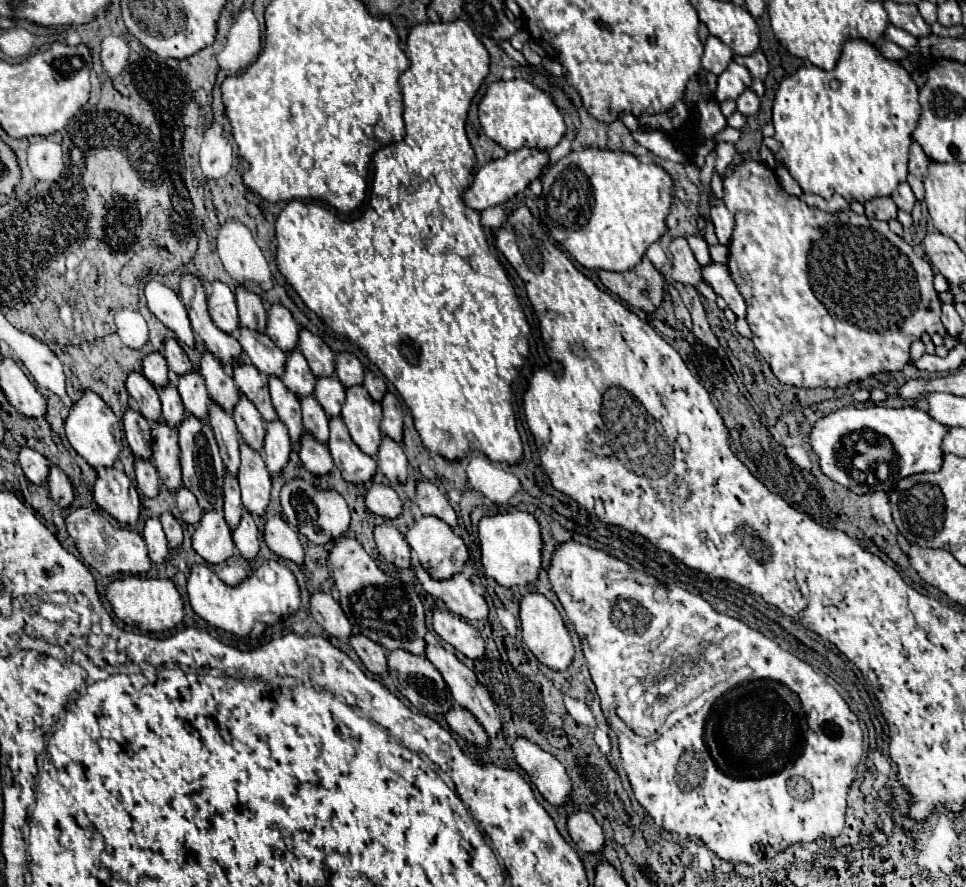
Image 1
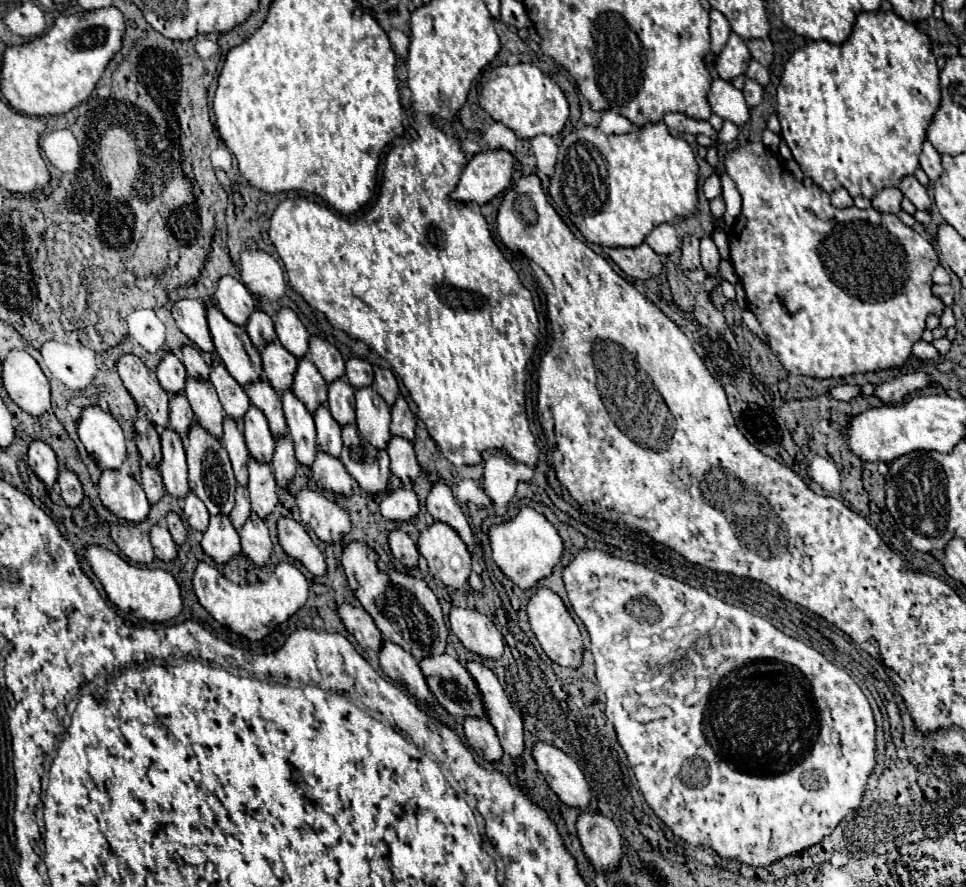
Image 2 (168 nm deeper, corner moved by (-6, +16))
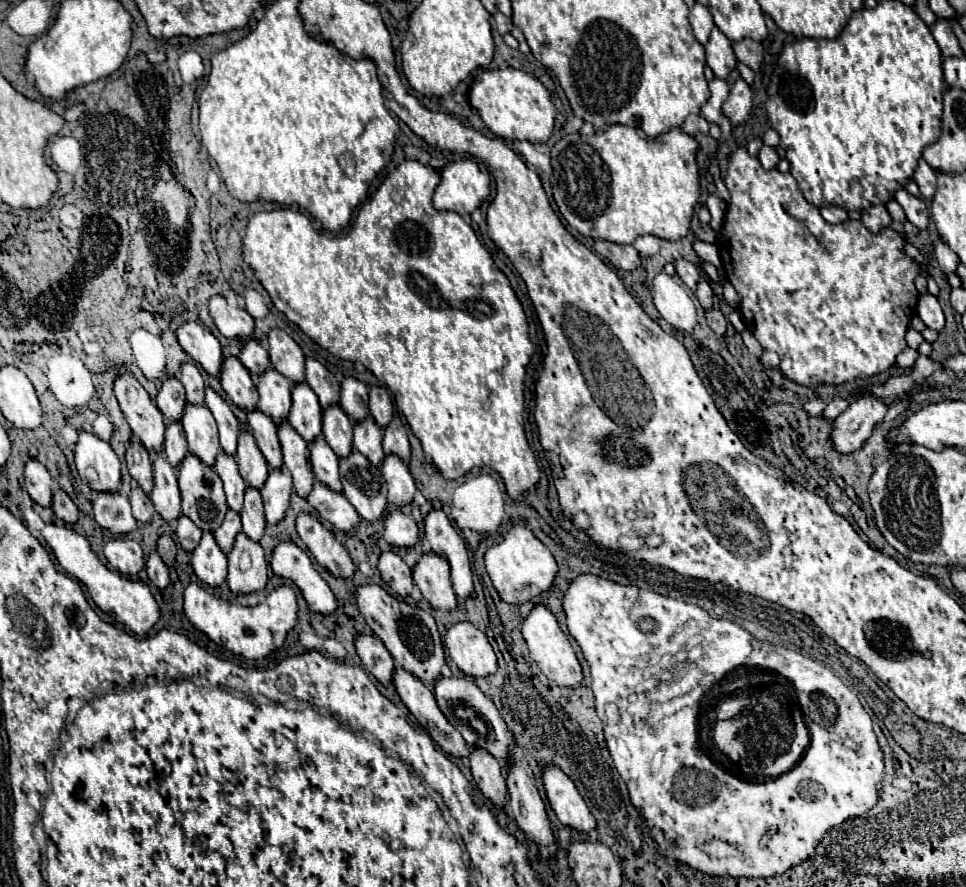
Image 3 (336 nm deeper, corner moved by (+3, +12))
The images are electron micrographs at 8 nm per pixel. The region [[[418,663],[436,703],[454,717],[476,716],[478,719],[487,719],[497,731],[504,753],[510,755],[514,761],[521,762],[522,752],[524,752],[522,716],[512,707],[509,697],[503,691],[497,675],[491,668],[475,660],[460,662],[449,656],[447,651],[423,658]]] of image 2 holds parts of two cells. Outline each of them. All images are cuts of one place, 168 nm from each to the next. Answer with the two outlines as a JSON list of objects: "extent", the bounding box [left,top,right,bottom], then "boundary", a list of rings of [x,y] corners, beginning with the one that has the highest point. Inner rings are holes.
[{"extent":[418,651,486,719],"boundary":[[[446,651],[440,655],[423,658],[418,663],[436,703],[440,704],[449,714],[461,718],[476,716],[478,719],[486,719],[486,709],[483,709],[479,689],[458,659],[449,656]]]},{"extent":[461,660,524,762],"boundary":[[[465,660],[461,662],[475,685],[486,709],[486,719],[497,731],[502,750],[516,762],[521,762],[524,752],[524,724],[522,716],[512,707],[511,702],[497,675],[482,662]]]}]

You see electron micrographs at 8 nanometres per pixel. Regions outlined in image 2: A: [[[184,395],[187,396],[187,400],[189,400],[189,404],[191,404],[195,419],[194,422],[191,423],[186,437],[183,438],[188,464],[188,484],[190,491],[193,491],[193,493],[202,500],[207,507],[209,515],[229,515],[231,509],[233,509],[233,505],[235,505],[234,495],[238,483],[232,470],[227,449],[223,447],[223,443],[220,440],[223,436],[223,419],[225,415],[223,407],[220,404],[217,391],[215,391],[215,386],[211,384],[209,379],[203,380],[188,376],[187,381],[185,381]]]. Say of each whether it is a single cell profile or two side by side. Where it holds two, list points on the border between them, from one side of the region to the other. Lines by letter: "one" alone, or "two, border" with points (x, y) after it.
A: two, border (194, 420), (207, 430), (219, 439)

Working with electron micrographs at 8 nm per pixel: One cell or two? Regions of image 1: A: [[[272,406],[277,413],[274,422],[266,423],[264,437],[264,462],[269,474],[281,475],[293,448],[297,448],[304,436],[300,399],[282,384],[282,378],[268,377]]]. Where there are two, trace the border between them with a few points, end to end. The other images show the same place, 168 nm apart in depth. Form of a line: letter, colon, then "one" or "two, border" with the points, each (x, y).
A: two, border (278, 420), (285, 426), (293, 447)

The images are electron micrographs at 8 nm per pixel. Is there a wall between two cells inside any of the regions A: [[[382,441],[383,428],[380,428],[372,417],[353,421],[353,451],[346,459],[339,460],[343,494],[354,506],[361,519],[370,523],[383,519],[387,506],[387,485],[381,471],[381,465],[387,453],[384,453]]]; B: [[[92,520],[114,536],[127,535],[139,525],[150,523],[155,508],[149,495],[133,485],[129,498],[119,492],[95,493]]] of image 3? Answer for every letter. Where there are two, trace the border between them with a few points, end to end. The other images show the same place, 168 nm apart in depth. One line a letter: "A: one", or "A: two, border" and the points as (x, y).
A: two, border (353, 450), (359, 451), (372, 464), (380, 467)
B: two, border (129, 498), (131, 514), (139, 524)

